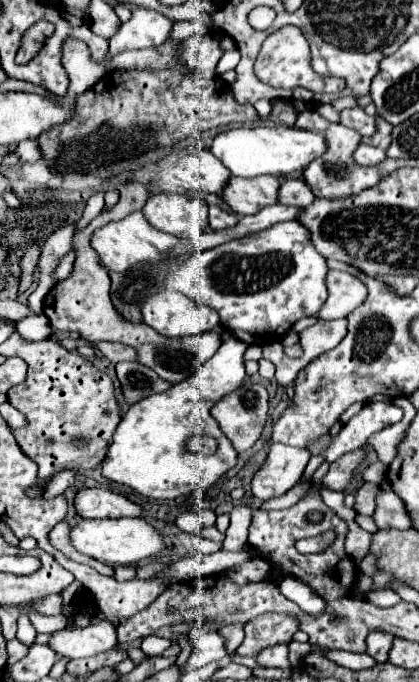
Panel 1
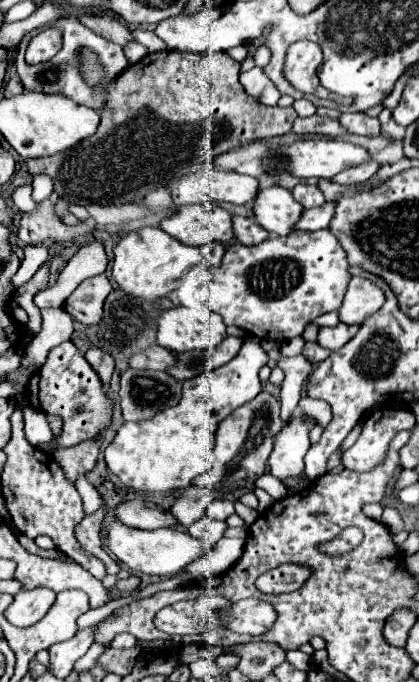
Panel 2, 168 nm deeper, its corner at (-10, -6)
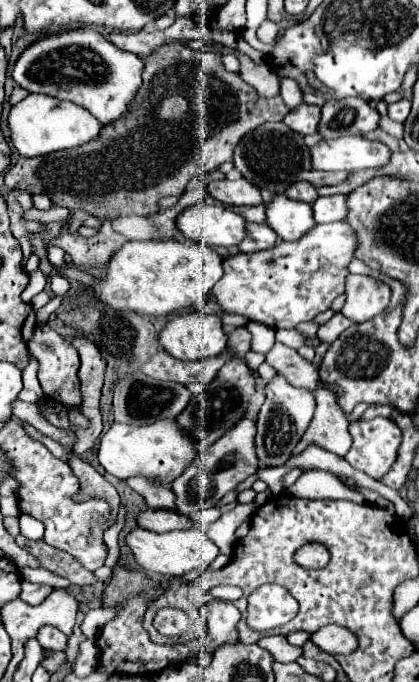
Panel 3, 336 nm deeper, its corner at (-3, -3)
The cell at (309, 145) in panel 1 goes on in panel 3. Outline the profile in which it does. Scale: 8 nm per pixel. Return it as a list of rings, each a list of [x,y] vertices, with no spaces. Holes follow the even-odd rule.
[[[347,135],[339,139],[319,139],[311,151],[311,167],[317,171],[361,171],[369,167],[381,167],[389,161],[391,151],[365,137]]]

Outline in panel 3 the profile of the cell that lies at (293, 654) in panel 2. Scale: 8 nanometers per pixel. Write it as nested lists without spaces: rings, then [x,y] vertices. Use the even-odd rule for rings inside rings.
[[[271,635],[271,637],[265,637],[261,639],[259,643],[261,647],[265,647],[275,661],[297,661],[301,657],[301,647],[295,647],[291,645],[283,635]]]

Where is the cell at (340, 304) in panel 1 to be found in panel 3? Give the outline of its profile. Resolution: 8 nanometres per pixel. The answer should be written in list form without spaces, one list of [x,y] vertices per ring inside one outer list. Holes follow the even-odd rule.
[[[347,275],[345,305],[341,313],[351,321],[369,321],[389,303],[389,287],[367,275]]]

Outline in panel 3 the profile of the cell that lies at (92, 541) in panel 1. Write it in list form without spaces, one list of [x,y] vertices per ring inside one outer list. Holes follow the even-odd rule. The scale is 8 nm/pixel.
[[[137,527],[131,533],[127,533],[125,543],[129,551],[133,553],[135,563],[141,569],[145,569],[147,573],[163,575],[163,577],[179,577],[193,569],[205,569],[219,555],[217,545],[203,531],[195,527],[185,531],[169,531],[169,533],[153,533],[153,531]]]

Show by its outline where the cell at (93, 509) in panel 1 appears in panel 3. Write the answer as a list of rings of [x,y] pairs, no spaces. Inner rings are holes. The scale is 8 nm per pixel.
[[[147,507],[137,515],[137,525],[155,533],[165,533],[173,529],[189,529],[193,527],[193,521],[177,511],[165,511],[165,509],[151,509]]]

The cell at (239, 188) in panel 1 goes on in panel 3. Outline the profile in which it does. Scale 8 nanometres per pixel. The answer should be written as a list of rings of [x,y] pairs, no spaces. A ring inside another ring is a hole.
[[[285,193],[273,195],[273,199],[265,205],[265,215],[267,215],[267,225],[283,241],[299,239],[305,231],[309,231],[315,225],[311,205],[293,201]]]

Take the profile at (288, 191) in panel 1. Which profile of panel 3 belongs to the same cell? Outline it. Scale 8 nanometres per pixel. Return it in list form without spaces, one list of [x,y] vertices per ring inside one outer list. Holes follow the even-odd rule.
[[[305,181],[289,185],[285,193],[287,193],[289,199],[297,199],[297,201],[303,201],[303,203],[313,203],[319,197],[315,187],[311,183],[305,183]]]

